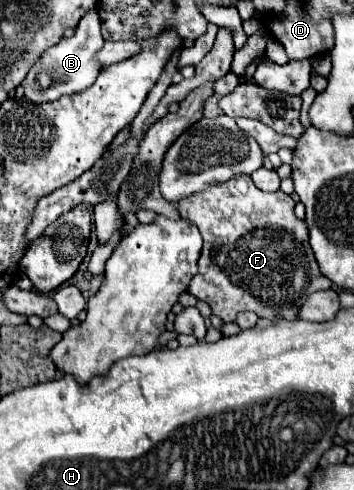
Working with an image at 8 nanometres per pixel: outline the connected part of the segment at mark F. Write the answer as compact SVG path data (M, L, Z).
M235 175L227 183L211 185L177 203L183 217L193 221L203 237L199 273L191 279L187 293L205 301L223 321L235 321L241 311L255 311L263 319L297 319L297 309L307 295L329 289L333 283L319 273L313 249L309 247L307 223L293 213L295 201L281 189L267 193L255 187L249 175Z

